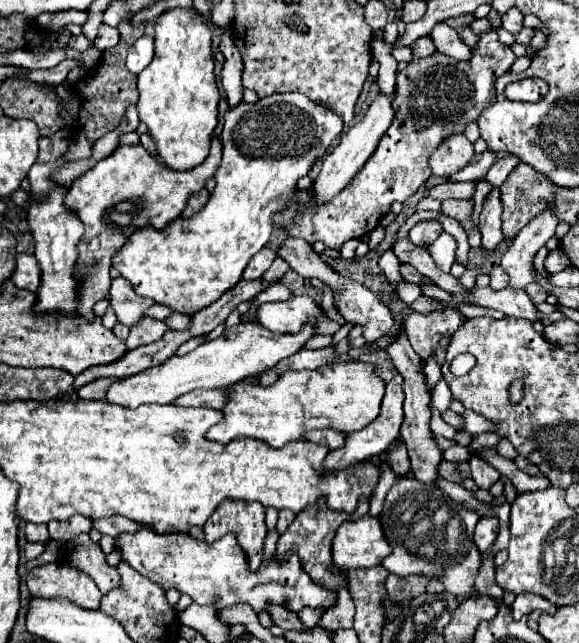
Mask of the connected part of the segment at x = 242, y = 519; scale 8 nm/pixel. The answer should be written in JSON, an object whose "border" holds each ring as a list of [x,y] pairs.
{"border":[[[224,501],[210,517],[210,525],[204,525],[204,541],[210,545],[222,539],[226,533],[234,533],[238,545],[246,553],[250,571],[258,571],[262,563],[262,545],[266,537],[264,507],[260,503]]]}

